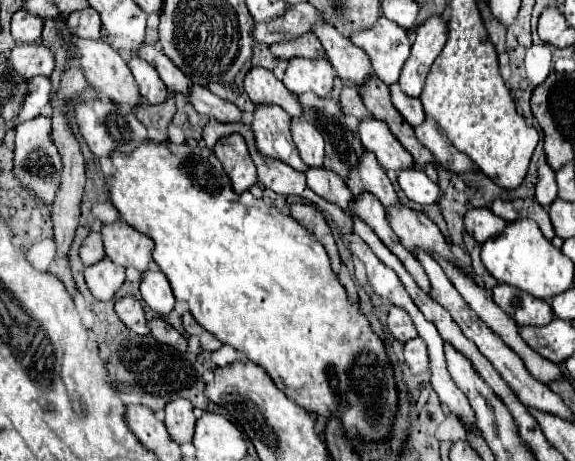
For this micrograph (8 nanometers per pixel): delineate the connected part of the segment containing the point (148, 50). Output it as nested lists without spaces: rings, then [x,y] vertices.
[[[152,44],[142,46],[142,50],[134,52],[132,56],[138,56],[142,60],[146,60],[148,64],[152,64],[156,68],[156,72],[160,74],[162,82],[168,86],[168,90],[174,90],[176,94],[182,96],[190,96],[190,88],[192,82],[170,62],[170,58],[166,58],[166,54],[162,54],[162,50],[156,50]]]

